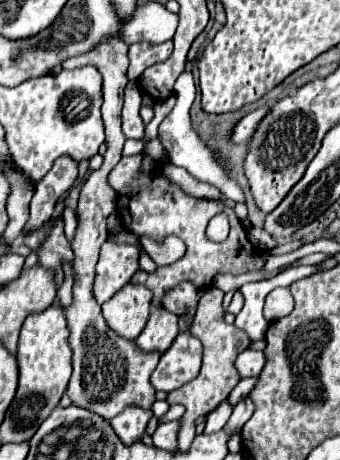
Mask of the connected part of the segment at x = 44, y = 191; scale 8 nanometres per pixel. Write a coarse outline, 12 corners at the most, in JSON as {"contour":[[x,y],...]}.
{"contour":[[58,158],[36,184],[24,234],[52,218],[78,176],[78,162]]}

